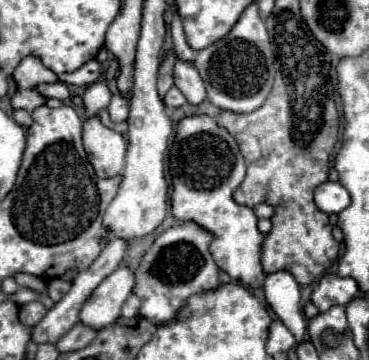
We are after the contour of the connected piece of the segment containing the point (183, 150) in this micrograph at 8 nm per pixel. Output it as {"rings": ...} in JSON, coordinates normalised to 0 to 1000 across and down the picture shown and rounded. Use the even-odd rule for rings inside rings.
{"rings":[[[561,317],[501,322],[480,344],[480,372],[474,372],[463,417],[458,417],[458,478],[463,478],[463,500],[469,500],[469,539],[463,539],[469,606],[518,611],[518,617],[539,622],[545,633],[561,633],[561,644],[577,650],[572,711],[577,711],[583,733],[599,750],[610,750],[637,783],[648,783],[659,794],[686,794],[686,800],[707,794],[718,778],[718,756],[702,728],[702,689],[718,667],[718,650],[707,650],[696,633],[702,606],[691,600],[686,578],[637,567],[637,556],[631,556],[631,533],[648,522],[648,511],[664,494],[664,439],[648,422],[642,389],[604,350],[593,350],[583,328],[572,328]]]}

